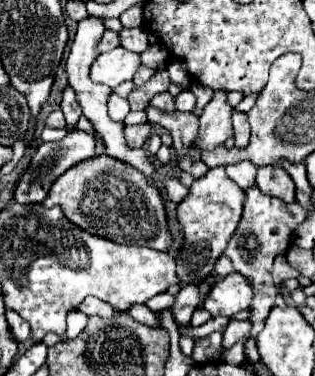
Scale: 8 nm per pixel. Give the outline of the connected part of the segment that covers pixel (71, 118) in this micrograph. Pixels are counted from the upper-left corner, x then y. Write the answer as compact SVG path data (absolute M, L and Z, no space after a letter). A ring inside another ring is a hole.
M67 85L63 89L63 97L61 97L61 111L65 115L65 121L69 127L75 127L77 121L79 121L79 115L81 115L81 107L77 105L77 97L75 97L75 91L71 89L71 85Z

